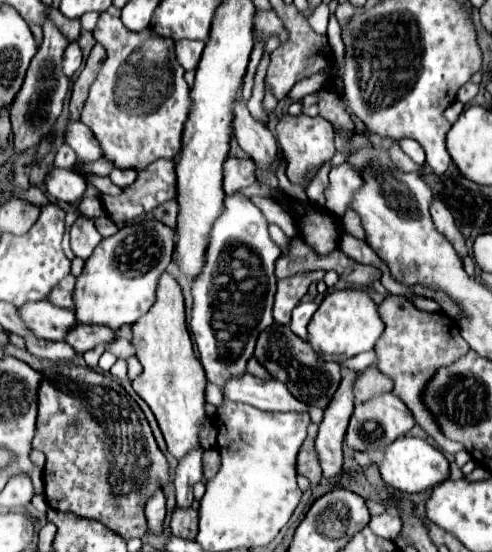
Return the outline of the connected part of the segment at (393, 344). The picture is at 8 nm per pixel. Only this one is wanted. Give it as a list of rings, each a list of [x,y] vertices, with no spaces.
[[[390,296],[390,298],[382,300],[382,304],[378,306],[378,312],[380,312],[382,322],[386,324],[384,334],[376,342],[378,370],[394,382],[392,392],[396,392],[396,396],[410,408],[416,422],[420,424],[420,428],[436,440],[440,450],[450,452],[450,454],[464,450],[464,446],[460,442],[452,442],[442,434],[442,430],[438,428],[438,422],[432,418],[432,412],[428,412],[428,408],[424,406],[424,400],[420,396],[426,390],[426,384],[438,372],[438,368],[454,364],[458,358],[462,358],[470,350],[466,340],[460,336],[460,326],[448,314],[418,310],[412,302],[400,298],[400,296]]]

